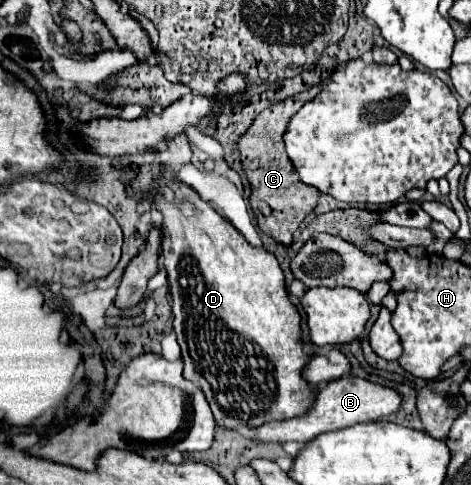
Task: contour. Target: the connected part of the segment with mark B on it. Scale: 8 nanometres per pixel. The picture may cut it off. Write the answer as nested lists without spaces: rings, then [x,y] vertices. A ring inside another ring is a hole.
[[[342,376],[340,380],[334,380],[334,382],[330,382],[318,390],[316,404],[310,408],[308,414],[304,414],[300,418],[282,420],[282,422],[262,424],[258,428],[256,436],[260,442],[290,442],[290,440],[310,442],[324,432],[342,430],[342,428],[362,424],[362,422],[376,422],[384,416],[396,414],[400,410],[400,406],[402,406],[402,396],[398,390],[384,386],[384,384],[374,384],[374,382],[364,380],[364,378]]]

